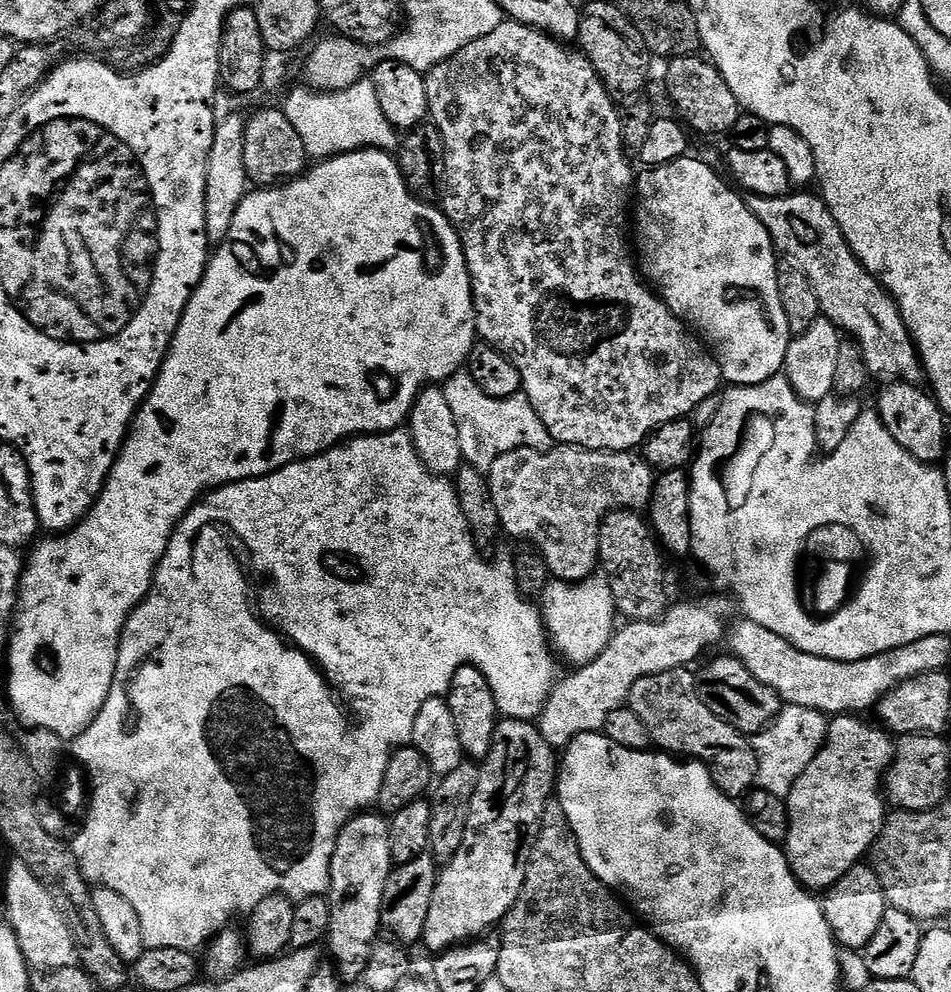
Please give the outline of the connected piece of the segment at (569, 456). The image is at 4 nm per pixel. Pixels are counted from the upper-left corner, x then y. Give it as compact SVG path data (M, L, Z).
M553 446L547 452L533 448L510 450L510 454L502 454L496 459L486 475L503 535L513 536L516 540L529 540L532 543L529 545L546 562L549 573L555 579L571 582L584 580L597 571L601 520L609 512L643 509L652 498L654 483L651 466L644 461L643 455L635 451L589 452L567 446Z

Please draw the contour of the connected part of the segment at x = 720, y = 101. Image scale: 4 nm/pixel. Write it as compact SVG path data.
M693 54L669 59L667 64L668 96L676 107L675 115L693 133L701 132L704 136L716 136L719 132L731 133L734 122L738 122L742 115L742 109L738 98L734 98L734 90L726 86L726 78L722 78L711 59Z

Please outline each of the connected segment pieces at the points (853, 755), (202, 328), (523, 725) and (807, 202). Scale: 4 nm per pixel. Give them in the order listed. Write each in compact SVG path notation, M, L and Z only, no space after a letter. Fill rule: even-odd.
M841 714L829 723L828 738L824 741L823 746L818 750L818 754L814 758L814 762L810 762L810 766L806 766L806 770L794 782L794 786L790 790L790 794L786 797L788 810L788 833L786 837L786 855L788 857L788 865L791 866L793 874L797 880L809 890L827 890L838 883L851 870L851 868L861 863L869 855L870 849L874 841L880 836L880 831L884 828L886 819L886 797L882 791L882 781L884 773L888 771L892 765L892 757L894 755L894 740L891 735L883 727L877 726L875 723L867 724L864 718L856 714Z
M363 148L361 152L332 156L329 160L313 163L304 175L294 180L249 191L234 214L228 238L211 253L208 269L204 271L202 282L194 290L176 327L176 335L160 366L160 373L156 375L155 384L132 418L132 426L124 437L124 445L116 456L112 472L96 504L75 528L44 538L48 540L41 539L31 549L32 557L27 557L24 574L20 577L16 614L6 645L8 698L15 719L17 716L25 724L25 729L54 730L54 734L58 734L65 742L75 741L102 710L114 682L114 670L118 666L120 635L132 611L152 591L156 568L173 541L172 532L197 500L223 488L225 484L256 480L259 476L267 476L269 472L278 472L296 460L321 456L323 452L329 452L337 444L345 443L354 436L371 436L373 432L392 432L395 428L404 428L420 389L443 385L445 380L461 371L467 365L468 355L476 343L478 333L476 310L472 307L472 279L458 234L439 207L429 206L412 195L400 172L399 163L389 153L381 152L378 148ZM424 220L432 227L440 243L440 252L444 255L440 269L433 276L424 265Z
M504 718L497 723L490 754L479 769L474 798L467 801L468 821L462 846L439 869L436 878L434 902L430 902L422 941L432 954L491 933L488 931L495 924L497 927L518 902L544 807L554 796L558 756L535 723Z
M804 190L794 192L782 196L749 195L748 209L766 226L777 253L792 260L791 267L814 286L821 317L841 333L852 335L849 337L864 355L869 377L879 382L919 385L925 379L924 365L896 301L860 265L823 199L816 194L807 196Z

